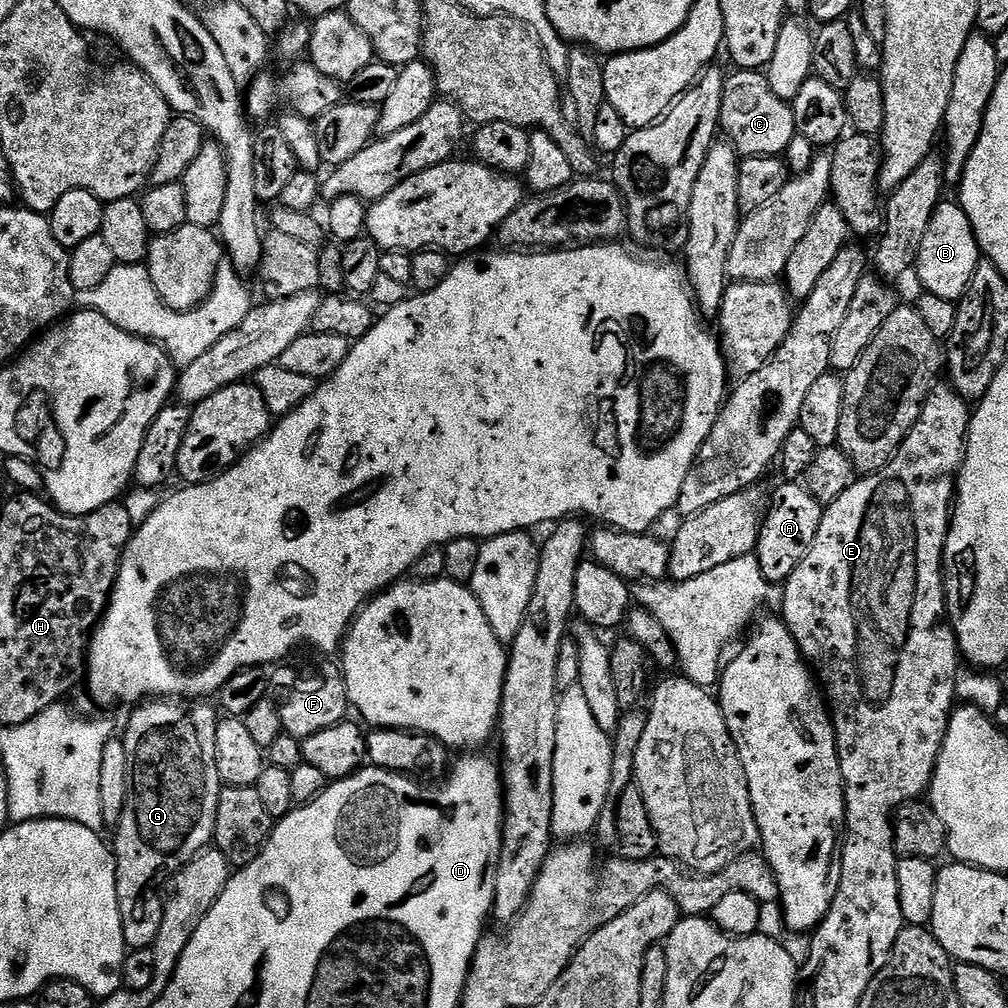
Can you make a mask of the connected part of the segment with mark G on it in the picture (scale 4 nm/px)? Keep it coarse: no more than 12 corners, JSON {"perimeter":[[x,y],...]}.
{"perimeter":[[152,698],[122,733],[115,825],[129,949],[213,843],[217,709]]}

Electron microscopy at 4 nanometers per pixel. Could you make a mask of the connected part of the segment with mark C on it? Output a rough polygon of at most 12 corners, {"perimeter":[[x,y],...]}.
{"perimeter":[[760,70],[725,82],[720,125],[741,157],[784,156],[789,101]]}

